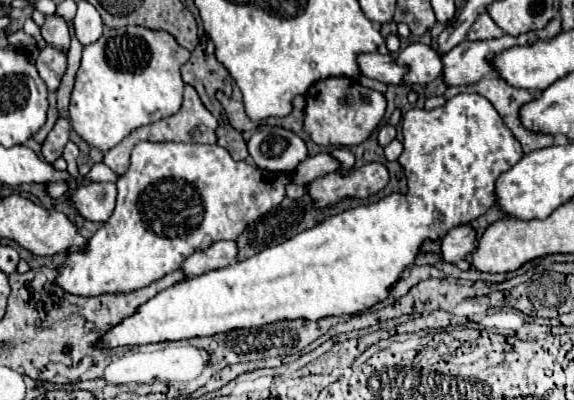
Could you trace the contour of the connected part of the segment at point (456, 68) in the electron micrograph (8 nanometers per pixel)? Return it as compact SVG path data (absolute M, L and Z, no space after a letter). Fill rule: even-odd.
M505 34L493 40L463 40L443 56L443 76L449 86L475 84L487 72L493 72L493 56L513 48L513 36Z

